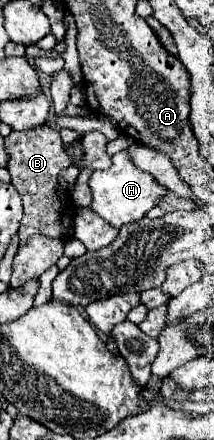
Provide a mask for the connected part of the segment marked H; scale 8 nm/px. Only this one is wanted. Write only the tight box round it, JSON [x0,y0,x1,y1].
[89,150,167,228]

